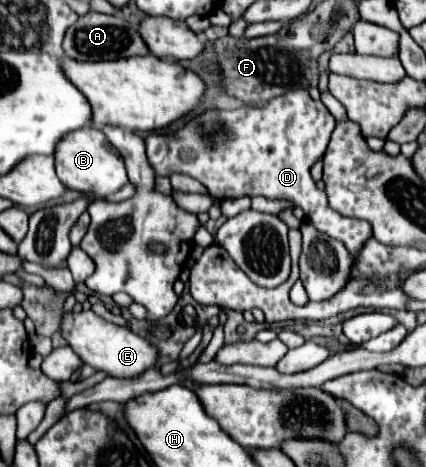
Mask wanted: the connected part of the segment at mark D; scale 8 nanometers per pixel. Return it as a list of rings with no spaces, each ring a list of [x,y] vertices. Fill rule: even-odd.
[[[290,91],[290,95],[272,99],[264,107],[206,111],[198,115],[198,121],[188,121],[178,129],[178,135],[148,135],[146,155],[158,177],[170,177],[172,173],[190,175],[216,199],[262,195],[290,201],[302,209],[308,221],[318,225],[318,231],[340,239],[356,255],[358,247],[372,237],[370,223],[332,211],[326,191],[318,189],[310,175],[312,163],[324,155],[330,143],[334,125],[334,117],[322,101],[314,101],[308,91]]]

